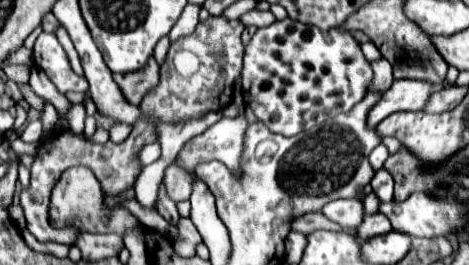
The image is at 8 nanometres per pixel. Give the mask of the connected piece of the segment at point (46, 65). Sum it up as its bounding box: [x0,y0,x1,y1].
[34,33,88,95]

